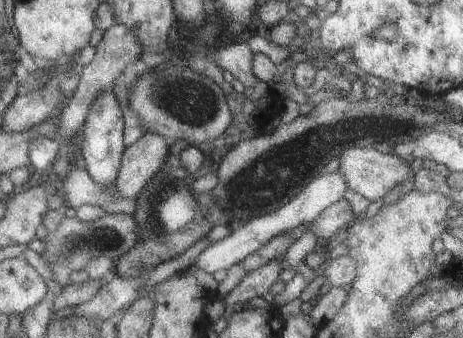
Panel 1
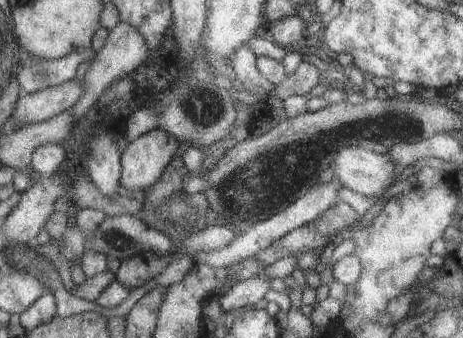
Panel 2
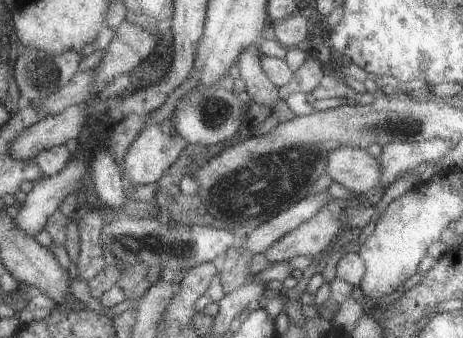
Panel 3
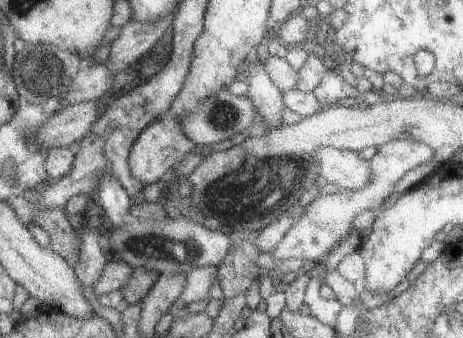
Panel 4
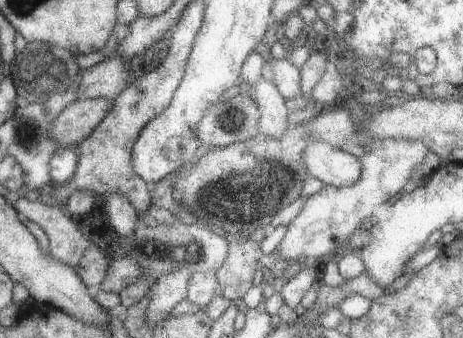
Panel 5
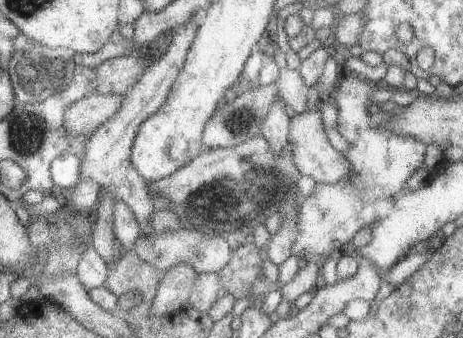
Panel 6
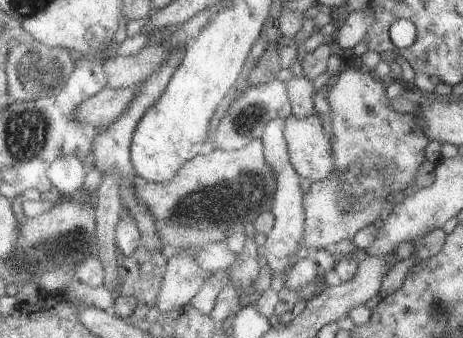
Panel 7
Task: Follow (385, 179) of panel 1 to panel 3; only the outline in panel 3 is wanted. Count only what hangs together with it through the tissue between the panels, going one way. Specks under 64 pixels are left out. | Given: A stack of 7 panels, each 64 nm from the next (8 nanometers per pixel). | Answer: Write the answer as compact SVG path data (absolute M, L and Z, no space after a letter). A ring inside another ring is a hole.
M339 148L327 154L325 174L331 182L341 184L357 196L367 196L381 186L381 164L379 158L363 148Z

